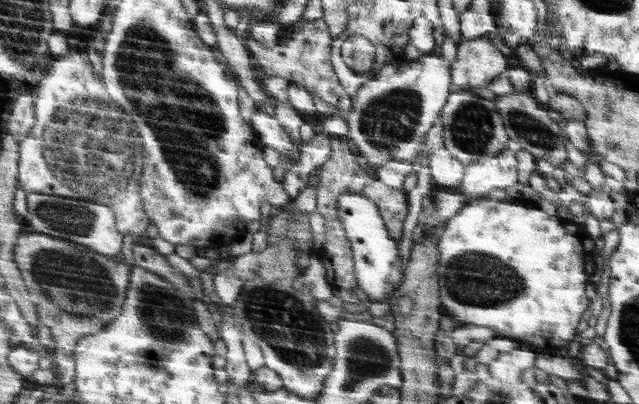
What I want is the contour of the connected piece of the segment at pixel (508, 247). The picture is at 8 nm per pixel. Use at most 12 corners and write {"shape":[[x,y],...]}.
{"shape":[[474,200],[439,230],[460,326],[554,350],[597,270],[583,225]]}

